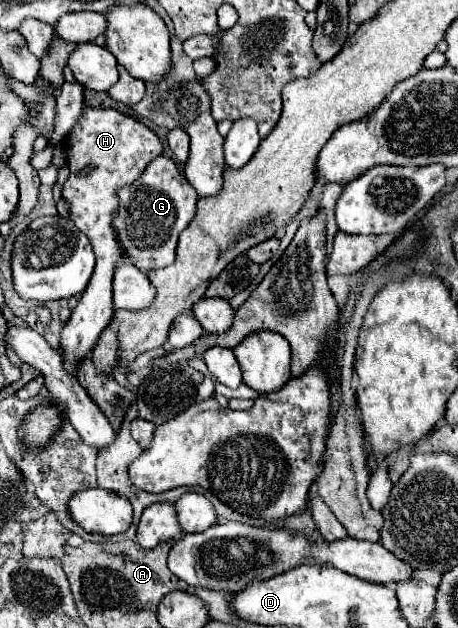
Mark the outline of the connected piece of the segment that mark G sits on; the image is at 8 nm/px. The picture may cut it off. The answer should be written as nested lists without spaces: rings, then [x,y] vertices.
[[[159,155],[147,165],[147,171],[143,171],[139,179],[121,187],[117,197],[119,207],[113,217],[113,229],[127,259],[143,273],[171,265],[175,261],[179,233],[191,223],[197,203],[195,189],[181,175],[175,161]]]

